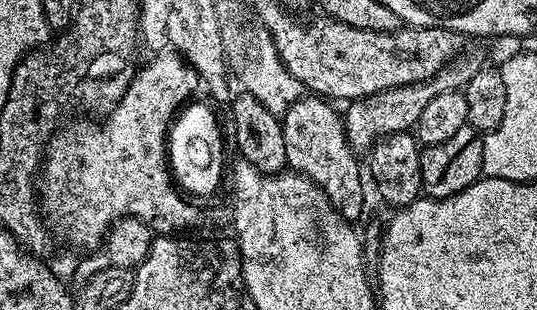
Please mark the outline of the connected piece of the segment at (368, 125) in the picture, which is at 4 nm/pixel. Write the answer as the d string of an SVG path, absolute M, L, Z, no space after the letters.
M466 50L424 82L416 82L408 86L392 86L388 90L380 90L376 94L368 94L359 100L349 101L345 105L346 112L344 108L342 116L348 146L356 154L368 154L383 136L388 136L395 130L410 132L417 124L421 112L427 108L428 102L436 98L436 94L448 94L465 89L466 84L472 82L472 78L476 78L476 74L483 66L484 60L481 60L476 53Z

